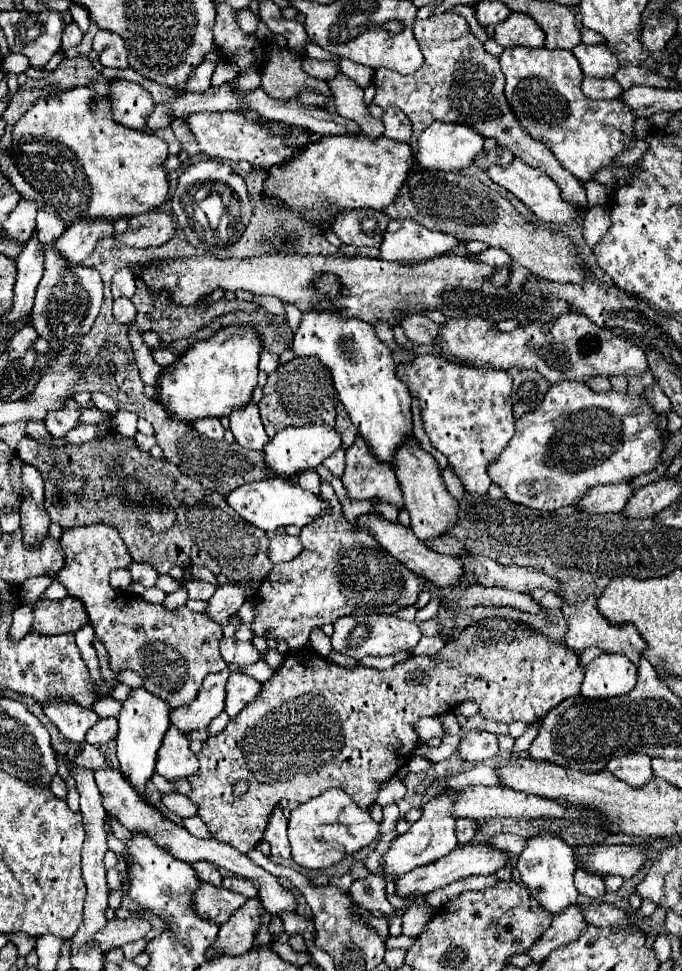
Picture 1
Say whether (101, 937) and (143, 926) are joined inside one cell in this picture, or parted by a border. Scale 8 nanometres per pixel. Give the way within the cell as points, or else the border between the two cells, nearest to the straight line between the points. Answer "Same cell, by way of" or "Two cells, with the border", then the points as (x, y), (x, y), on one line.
Same cell, by way of (135, 933)

